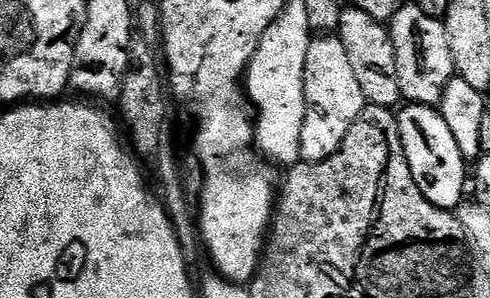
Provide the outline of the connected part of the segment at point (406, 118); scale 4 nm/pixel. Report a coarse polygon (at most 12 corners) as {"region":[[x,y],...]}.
{"region":[[437,107],[397,113],[420,194],[454,206],[467,191],[460,154]]}

